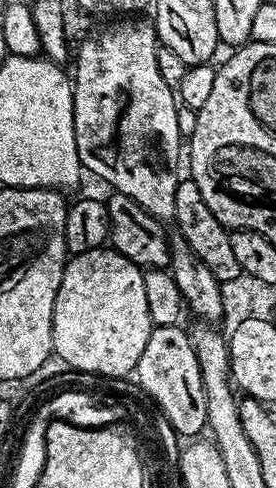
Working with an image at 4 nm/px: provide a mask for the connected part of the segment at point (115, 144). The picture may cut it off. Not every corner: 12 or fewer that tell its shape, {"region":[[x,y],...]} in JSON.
{"region":[[113,20],[76,47],[86,171],[173,222],[179,102],[157,27]]}

